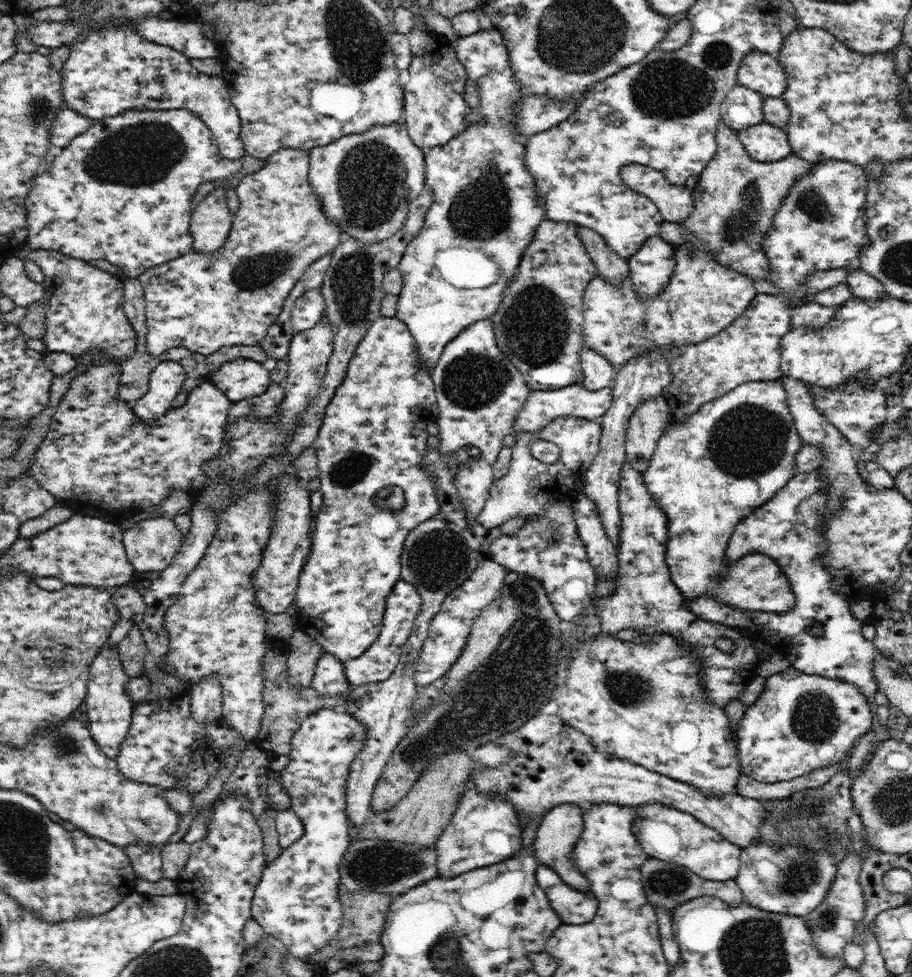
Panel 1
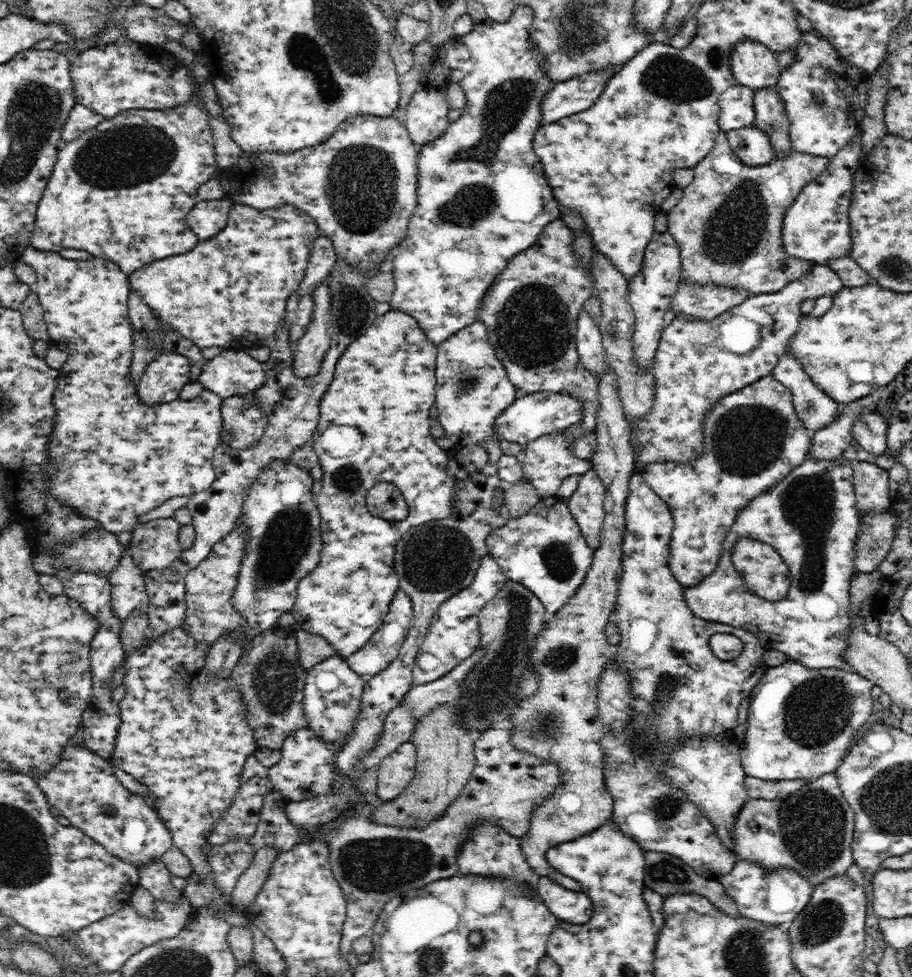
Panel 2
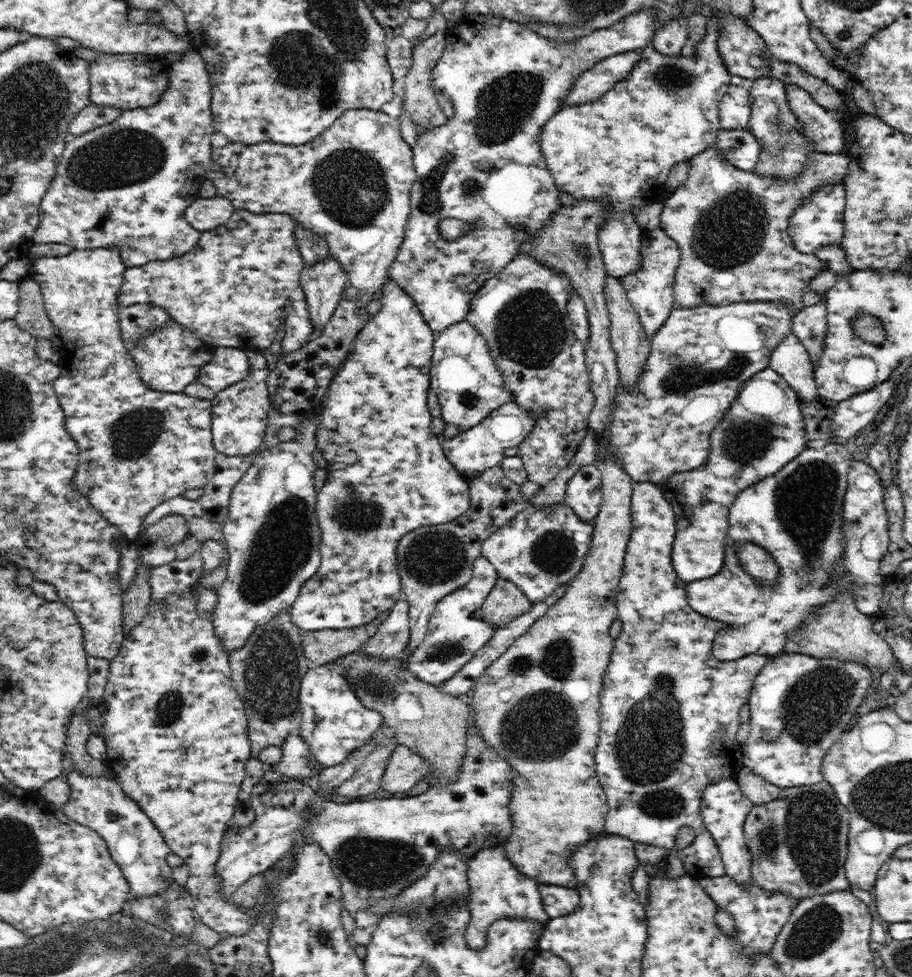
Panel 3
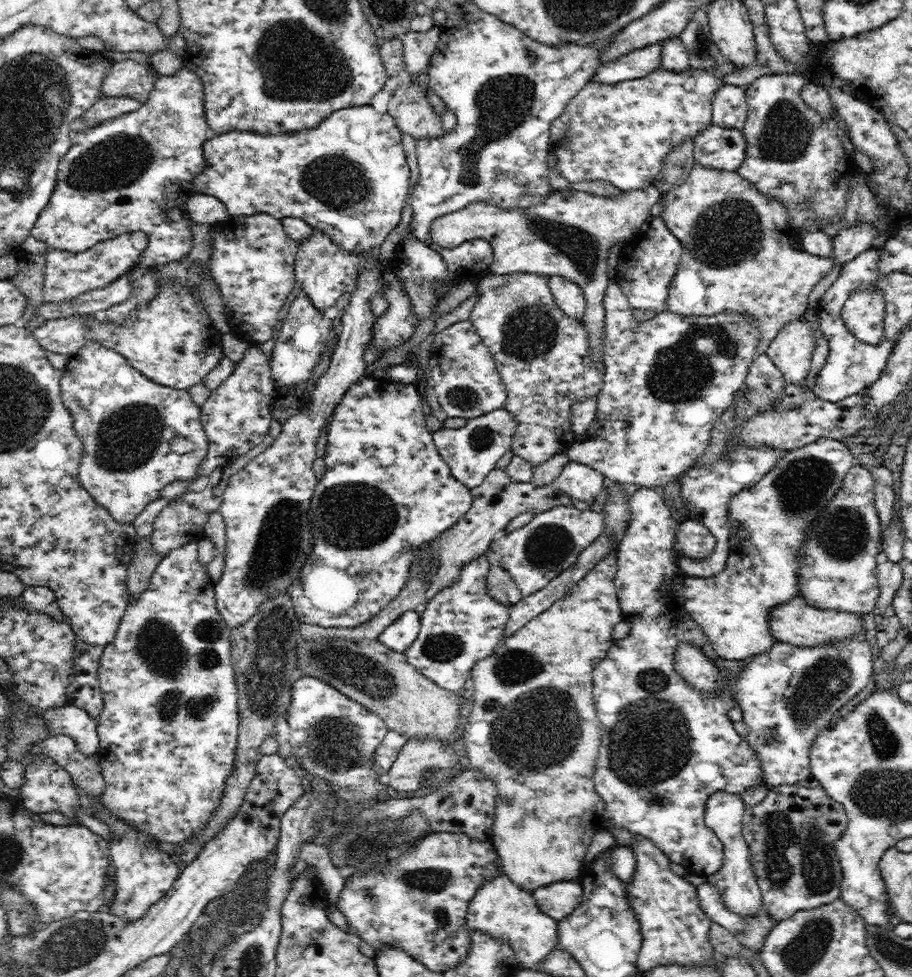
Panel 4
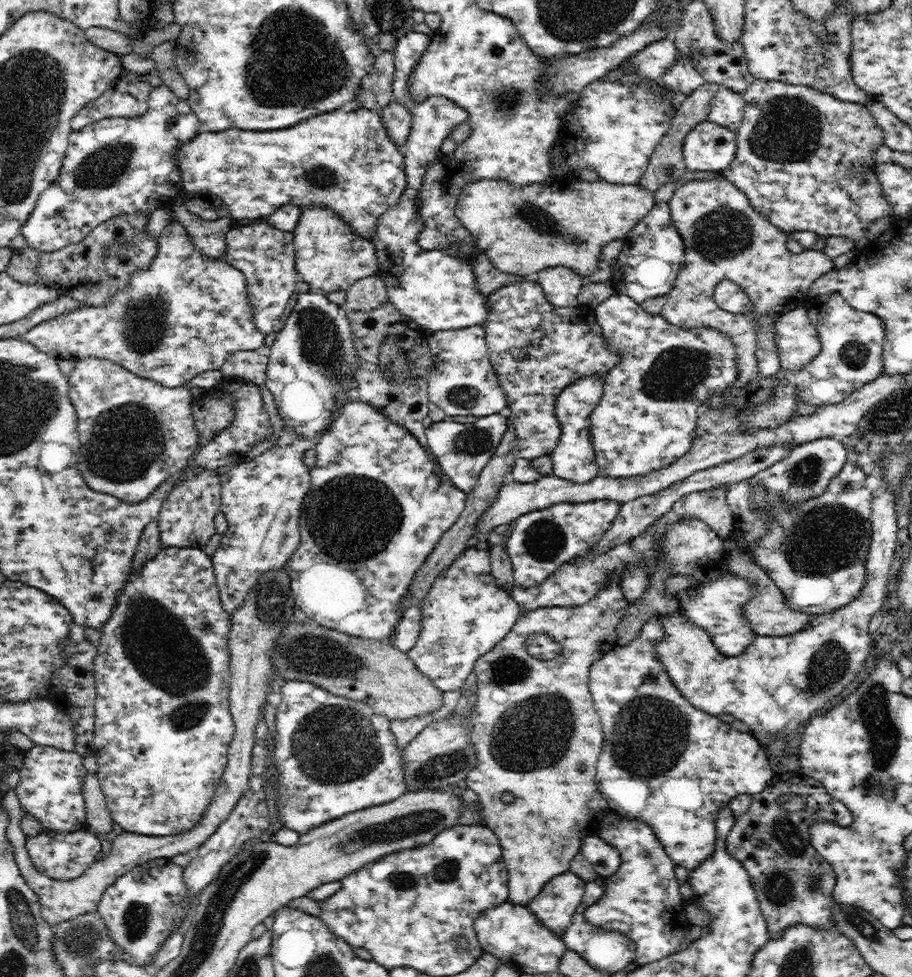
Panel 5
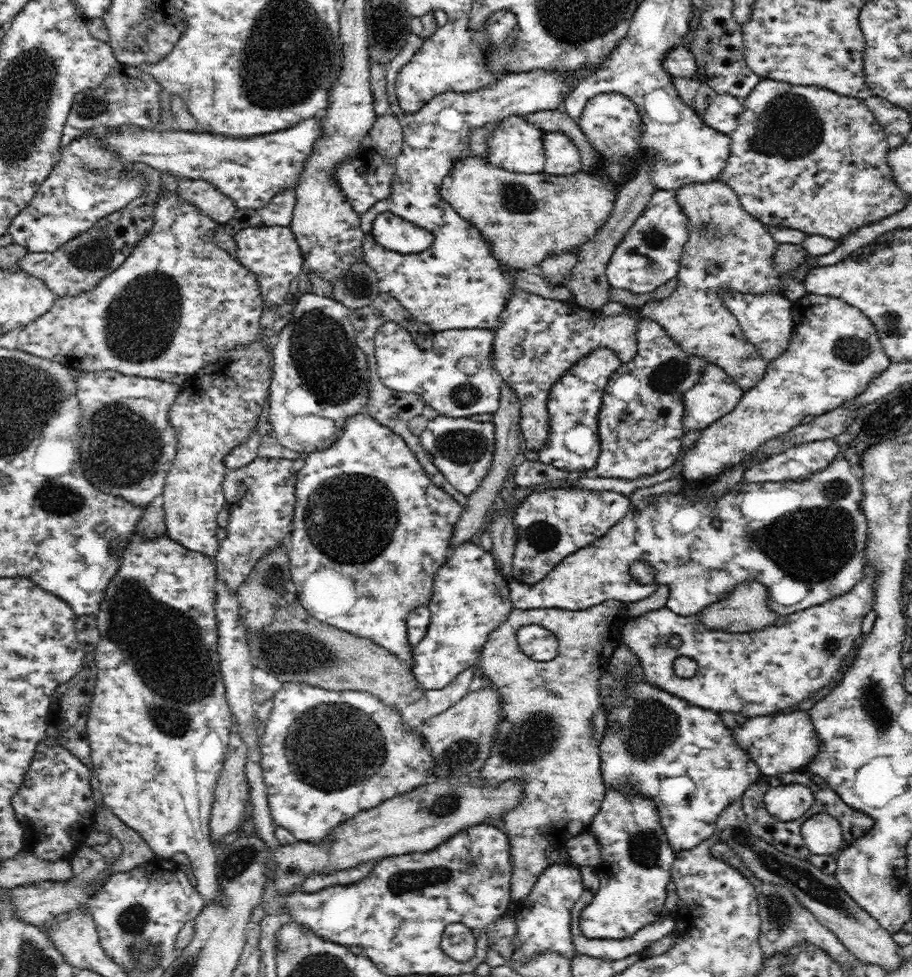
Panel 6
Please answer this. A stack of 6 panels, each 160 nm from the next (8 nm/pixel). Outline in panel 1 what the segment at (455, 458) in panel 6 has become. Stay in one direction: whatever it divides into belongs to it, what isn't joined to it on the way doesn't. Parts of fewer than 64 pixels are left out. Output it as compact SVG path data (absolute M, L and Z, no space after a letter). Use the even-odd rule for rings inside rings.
M581 384L568 385L554 390L533 390L524 402L521 412L518 412L515 421L514 435L531 434L539 428L552 424L558 416L574 416L582 418L586 422L601 421L603 415L610 409L612 402L612 388L606 387L600 390L586 390Z

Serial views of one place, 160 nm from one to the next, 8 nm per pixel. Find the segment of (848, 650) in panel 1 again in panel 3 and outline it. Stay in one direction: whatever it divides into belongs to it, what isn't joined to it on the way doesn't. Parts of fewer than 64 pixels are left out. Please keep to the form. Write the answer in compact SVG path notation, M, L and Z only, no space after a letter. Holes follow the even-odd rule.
M828 443L816 450L807 447L776 474L745 488L729 508L730 530L725 538L725 560L718 574L686 585L690 608L724 623L714 639L714 656L738 661L754 653L765 657L781 653L788 632L796 630L814 608L829 604L836 591L828 587L832 576L840 576L844 550L842 506L847 474L854 462L841 443ZM754 543L764 547L780 565L778 582L767 586L752 578L739 563L737 546Z

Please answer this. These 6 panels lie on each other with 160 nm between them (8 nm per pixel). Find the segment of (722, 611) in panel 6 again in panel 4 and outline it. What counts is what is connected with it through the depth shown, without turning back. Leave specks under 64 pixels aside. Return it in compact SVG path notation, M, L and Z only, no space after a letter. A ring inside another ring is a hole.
M800 595L794 596L790 602L774 606L768 616L770 633L776 640L802 648L820 646L828 642L842 642L852 636L866 635L869 632L864 623L863 614L816 608L806 603L806 599L802 599Z

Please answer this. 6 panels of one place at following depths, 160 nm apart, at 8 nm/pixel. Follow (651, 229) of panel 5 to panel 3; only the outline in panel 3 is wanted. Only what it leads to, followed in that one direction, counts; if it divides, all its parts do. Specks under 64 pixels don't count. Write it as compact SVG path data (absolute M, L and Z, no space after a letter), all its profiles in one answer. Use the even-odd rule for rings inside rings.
M658 227L654 230L643 230L640 238L640 253L642 253L642 260L640 260L642 266L638 268L638 272L621 277L619 280L626 290L628 301L640 316L648 341L651 342L658 328L666 323L673 310L675 272L681 259L681 250L663 228Z

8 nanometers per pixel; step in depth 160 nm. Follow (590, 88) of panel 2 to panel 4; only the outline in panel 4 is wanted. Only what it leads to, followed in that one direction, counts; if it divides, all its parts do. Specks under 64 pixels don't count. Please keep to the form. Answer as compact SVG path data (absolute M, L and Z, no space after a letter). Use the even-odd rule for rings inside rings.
M663 43L649 44L619 56L616 60L602 63L591 81L613 86L652 74L654 69L661 67L662 45Z

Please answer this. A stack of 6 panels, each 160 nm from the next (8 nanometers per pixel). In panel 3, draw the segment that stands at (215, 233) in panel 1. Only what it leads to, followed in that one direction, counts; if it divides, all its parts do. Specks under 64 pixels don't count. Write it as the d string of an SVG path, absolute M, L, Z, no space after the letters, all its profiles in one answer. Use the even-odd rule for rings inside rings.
M221 196L198 197L185 210L185 219L200 232L212 230L224 224L235 211L231 200Z

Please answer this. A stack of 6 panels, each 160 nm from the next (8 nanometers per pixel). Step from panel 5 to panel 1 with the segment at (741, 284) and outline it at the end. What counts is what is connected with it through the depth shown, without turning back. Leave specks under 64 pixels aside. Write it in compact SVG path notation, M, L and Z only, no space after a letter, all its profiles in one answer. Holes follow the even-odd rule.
M722 120L718 123L715 139L717 151L702 170L693 189L694 210L688 218L680 222L682 227L686 227L692 233L694 240L684 242L681 248L694 253L708 253L720 265L730 267L743 276L748 276L750 280L770 280L771 266L762 248L764 237L773 223L775 212L782 206L782 201L793 187L794 181L806 174L813 163L806 162L794 154L774 162L754 160L738 139L738 131L726 126Z

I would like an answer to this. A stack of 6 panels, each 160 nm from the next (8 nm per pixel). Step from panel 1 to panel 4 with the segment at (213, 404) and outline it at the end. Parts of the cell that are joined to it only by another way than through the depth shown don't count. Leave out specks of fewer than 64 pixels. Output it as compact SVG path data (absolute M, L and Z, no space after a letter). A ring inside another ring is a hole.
M140 230L120 234L108 240L102 240L82 252L70 252L52 249L46 254L45 280L43 296L46 303L66 303L78 299L82 294L106 288L119 277L126 275L138 257L146 250L148 235ZM96 343L86 344L67 358L61 375L61 397L70 411L76 434L83 442L80 482L114 520L132 524L170 482L186 482L198 477L198 466L209 450L208 439L201 423L201 406L192 400L188 389L178 390L155 383L130 366L126 357Z

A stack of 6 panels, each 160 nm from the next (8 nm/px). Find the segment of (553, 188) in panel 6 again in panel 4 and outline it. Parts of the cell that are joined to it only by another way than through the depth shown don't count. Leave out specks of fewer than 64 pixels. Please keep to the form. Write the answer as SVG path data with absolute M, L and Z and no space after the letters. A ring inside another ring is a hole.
M652 185L644 190L618 190L610 196L598 196L580 190L553 190L544 202L524 210L506 210L476 200L437 219L431 237L436 244L449 249L456 248L466 240L488 240L492 245L492 264L488 272L497 278L510 273L527 272L562 276L570 282L576 282L582 288L587 303L583 321L587 328L589 352L601 366L605 354L603 301L610 280L607 270L610 249L614 243L634 236L641 224L651 217L652 205L662 196L663 192Z

